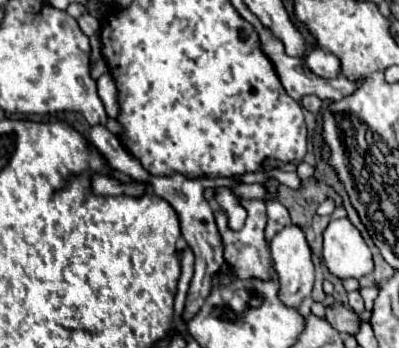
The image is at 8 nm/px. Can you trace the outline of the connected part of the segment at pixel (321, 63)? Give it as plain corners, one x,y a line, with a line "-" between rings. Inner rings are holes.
321,48
311,50
311,54
305,58
305,66
319,78
337,78
339,76
337,58
333,58
333,54
325,54

